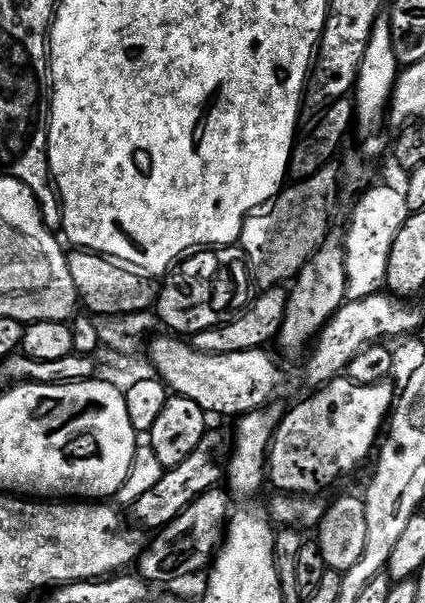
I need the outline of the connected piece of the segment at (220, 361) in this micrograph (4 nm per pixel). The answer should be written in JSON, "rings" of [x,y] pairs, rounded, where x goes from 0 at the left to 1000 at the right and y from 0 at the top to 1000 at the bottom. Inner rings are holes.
{"rings":[[[365,556],[351,566],[351,585],[355,579],[355,599],[365,604],[362,617],[372,630],[393,640],[409,657],[454,662],[464,675],[473,675],[492,688],[527,685],[534,692],[560,695],[574,685],[598,685],[616,680],[626,665],[647,658],[656,645],[656,605],[628,587],[626,577],[588,579],[586,582],[558,582],[555,585],[475,585],[459,579],[456,570],[435,567],[412,556],[374,559]]]}

